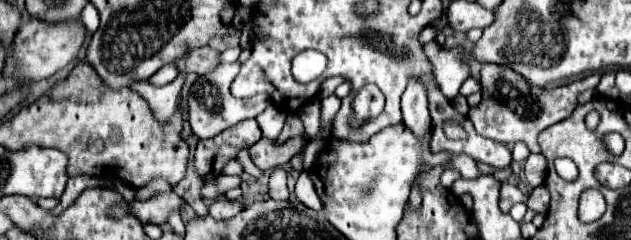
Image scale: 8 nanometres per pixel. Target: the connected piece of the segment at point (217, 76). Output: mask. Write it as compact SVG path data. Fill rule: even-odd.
M225 63L225 65L219 65L217 69L213 69L213 73L205 73L205 77L197 77L197 81L193 83L193 87L189 91L189 99L187 99L187 111L189 111L191 131L197 139L215 137L221 131L237 125L243 119L257 117L271 103L271 99L267 95L251 97L251 99L233 97L231 91L229 91L229 85L231 85L231 81L235 79L237 73L239 73L237 63Z

